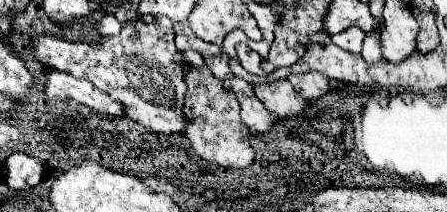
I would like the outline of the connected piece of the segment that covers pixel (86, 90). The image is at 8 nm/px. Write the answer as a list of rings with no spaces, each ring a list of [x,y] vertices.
[[[45,69],[43,75],[45,75],[43,93],[49,99],[73,99],[75,103],[87,105],[105,115],[125,115],[125,109],[121,103],[113,101],[109,95],[95,89],[85,79],[71,77],[57,69]]]

